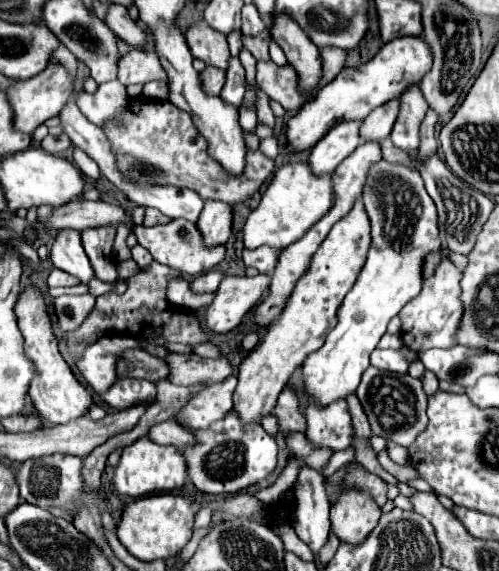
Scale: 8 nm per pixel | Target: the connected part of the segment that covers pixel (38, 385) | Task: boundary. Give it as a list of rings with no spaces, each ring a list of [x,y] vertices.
[[[26,288],[16,302],[16,316],[18,316],[18,328],[24,336],[24,352],[32,358],[32,362],[38,368],[38,376],[32,380],[30,386],[30,398],[32,404],[38,412],[38,416],[44,420],[48,426],[58,426],[58,424],[68,424],[70,420],[76,420],[92,408],[92,396],[88,390],[74,378],[70,366],[58,352],[58,340],[52,332],[50,318],[46,314],[44,298],[36,288]]]

